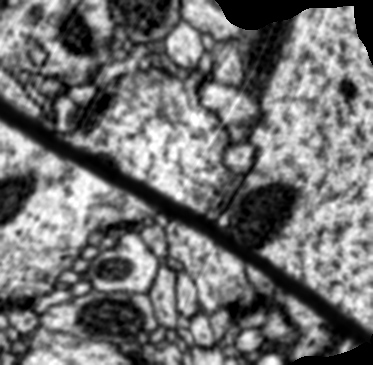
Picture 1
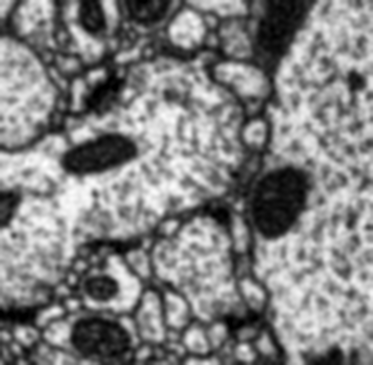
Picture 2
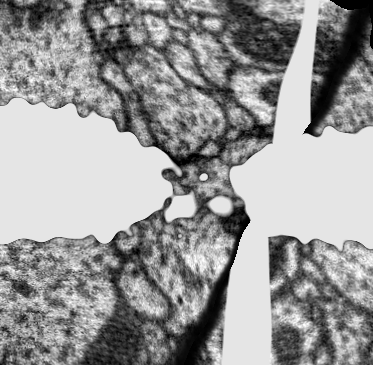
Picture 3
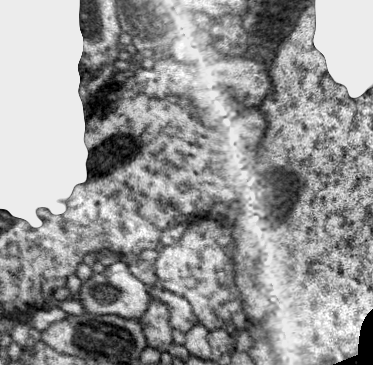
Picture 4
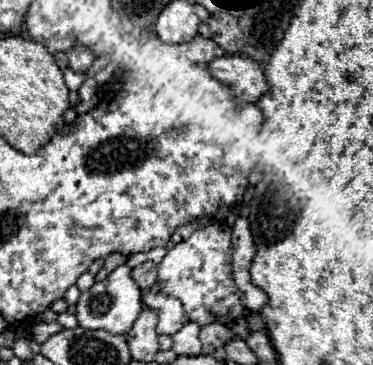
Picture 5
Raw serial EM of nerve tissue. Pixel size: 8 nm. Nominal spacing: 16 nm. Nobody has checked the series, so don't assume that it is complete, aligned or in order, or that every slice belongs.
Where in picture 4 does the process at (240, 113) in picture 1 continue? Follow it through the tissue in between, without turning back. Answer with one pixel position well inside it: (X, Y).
(246, 78)

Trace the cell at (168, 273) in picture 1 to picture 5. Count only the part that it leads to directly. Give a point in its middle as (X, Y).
(143, 342)

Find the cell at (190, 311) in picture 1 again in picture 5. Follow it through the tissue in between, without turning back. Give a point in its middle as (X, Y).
(172, 320)

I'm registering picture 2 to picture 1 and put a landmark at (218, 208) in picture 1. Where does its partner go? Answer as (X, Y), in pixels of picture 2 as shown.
(235, 192)

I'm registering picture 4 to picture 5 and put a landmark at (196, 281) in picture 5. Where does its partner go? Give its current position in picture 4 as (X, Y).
(197, 280)

